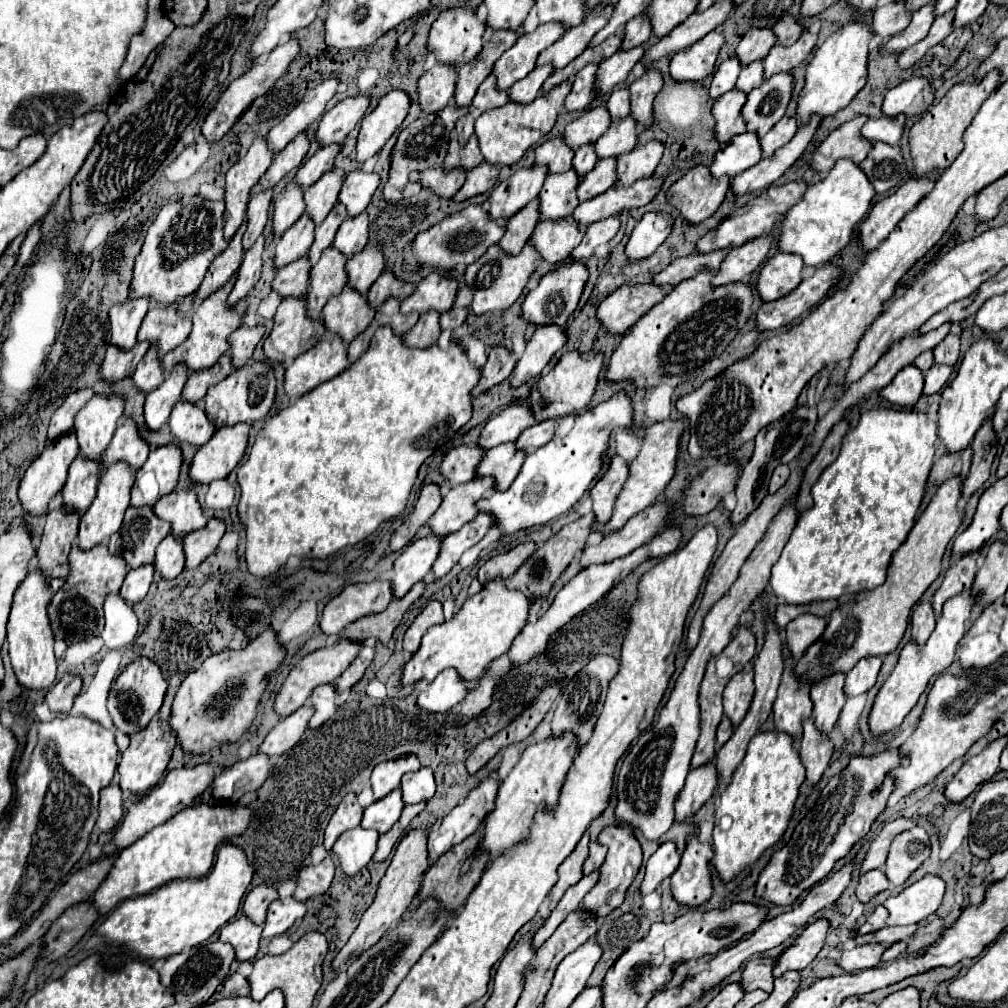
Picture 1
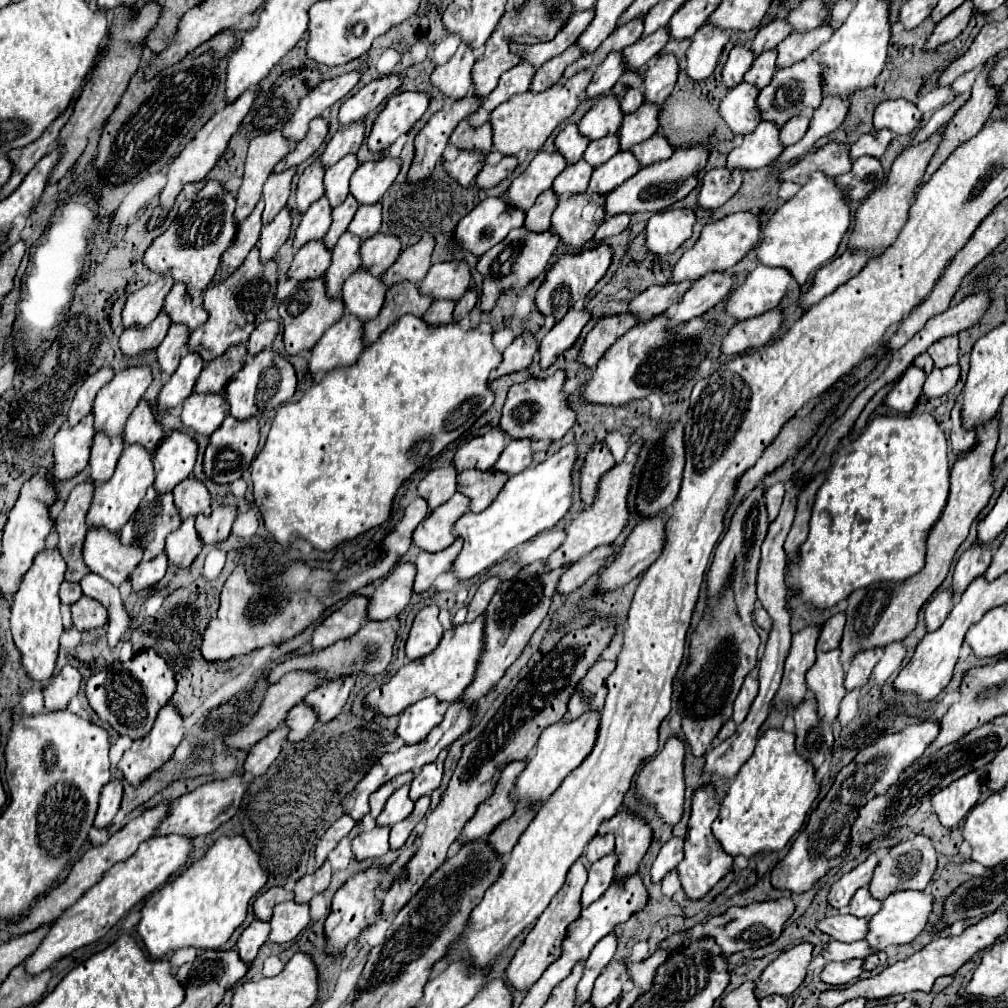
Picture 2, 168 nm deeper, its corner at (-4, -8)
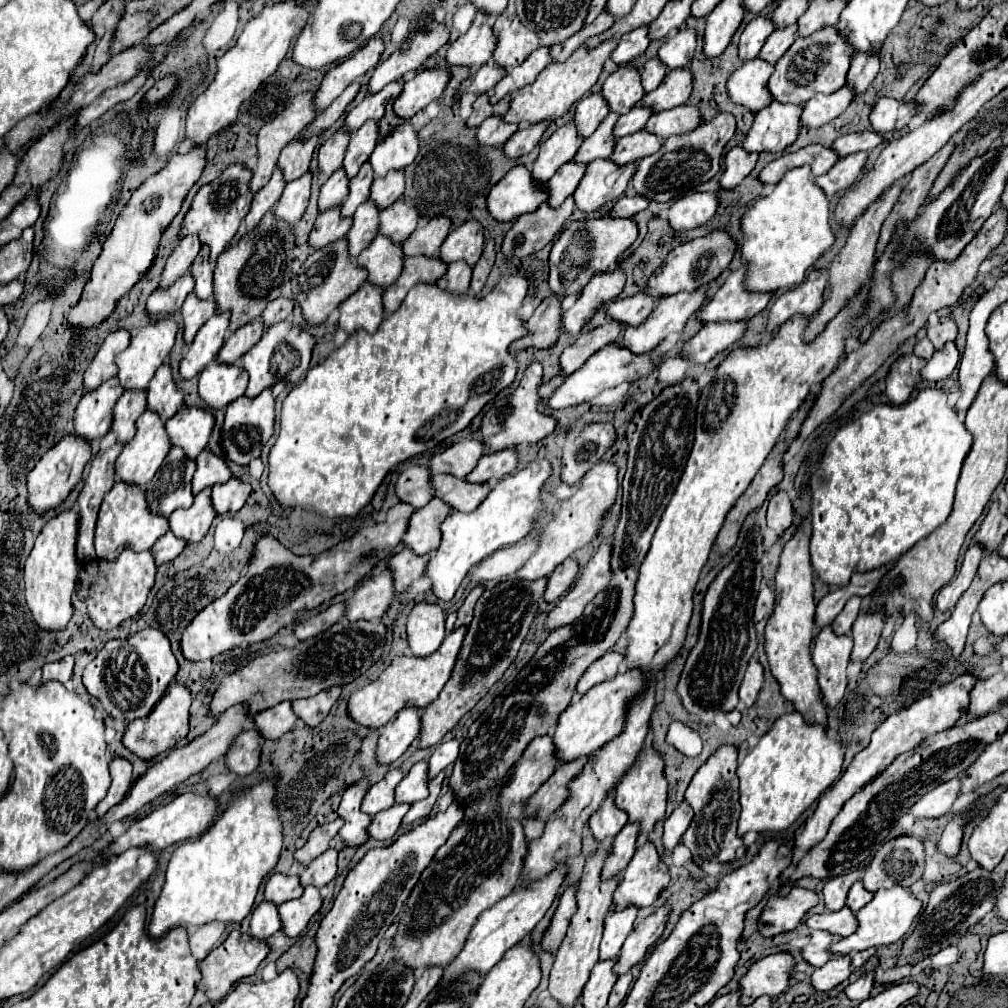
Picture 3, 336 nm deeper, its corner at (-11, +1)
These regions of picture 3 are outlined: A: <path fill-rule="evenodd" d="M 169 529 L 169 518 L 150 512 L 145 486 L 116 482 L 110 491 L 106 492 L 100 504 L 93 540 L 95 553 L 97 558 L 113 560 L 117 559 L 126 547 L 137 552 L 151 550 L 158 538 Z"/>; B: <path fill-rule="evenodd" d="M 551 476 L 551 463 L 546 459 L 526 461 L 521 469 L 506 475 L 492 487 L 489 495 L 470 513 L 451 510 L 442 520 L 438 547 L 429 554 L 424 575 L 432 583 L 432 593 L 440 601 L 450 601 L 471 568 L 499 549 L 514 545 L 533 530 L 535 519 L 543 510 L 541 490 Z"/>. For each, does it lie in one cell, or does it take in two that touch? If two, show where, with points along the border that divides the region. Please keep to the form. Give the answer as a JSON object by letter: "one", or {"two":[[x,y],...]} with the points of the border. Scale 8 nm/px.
{"A":"one","B":"one"}

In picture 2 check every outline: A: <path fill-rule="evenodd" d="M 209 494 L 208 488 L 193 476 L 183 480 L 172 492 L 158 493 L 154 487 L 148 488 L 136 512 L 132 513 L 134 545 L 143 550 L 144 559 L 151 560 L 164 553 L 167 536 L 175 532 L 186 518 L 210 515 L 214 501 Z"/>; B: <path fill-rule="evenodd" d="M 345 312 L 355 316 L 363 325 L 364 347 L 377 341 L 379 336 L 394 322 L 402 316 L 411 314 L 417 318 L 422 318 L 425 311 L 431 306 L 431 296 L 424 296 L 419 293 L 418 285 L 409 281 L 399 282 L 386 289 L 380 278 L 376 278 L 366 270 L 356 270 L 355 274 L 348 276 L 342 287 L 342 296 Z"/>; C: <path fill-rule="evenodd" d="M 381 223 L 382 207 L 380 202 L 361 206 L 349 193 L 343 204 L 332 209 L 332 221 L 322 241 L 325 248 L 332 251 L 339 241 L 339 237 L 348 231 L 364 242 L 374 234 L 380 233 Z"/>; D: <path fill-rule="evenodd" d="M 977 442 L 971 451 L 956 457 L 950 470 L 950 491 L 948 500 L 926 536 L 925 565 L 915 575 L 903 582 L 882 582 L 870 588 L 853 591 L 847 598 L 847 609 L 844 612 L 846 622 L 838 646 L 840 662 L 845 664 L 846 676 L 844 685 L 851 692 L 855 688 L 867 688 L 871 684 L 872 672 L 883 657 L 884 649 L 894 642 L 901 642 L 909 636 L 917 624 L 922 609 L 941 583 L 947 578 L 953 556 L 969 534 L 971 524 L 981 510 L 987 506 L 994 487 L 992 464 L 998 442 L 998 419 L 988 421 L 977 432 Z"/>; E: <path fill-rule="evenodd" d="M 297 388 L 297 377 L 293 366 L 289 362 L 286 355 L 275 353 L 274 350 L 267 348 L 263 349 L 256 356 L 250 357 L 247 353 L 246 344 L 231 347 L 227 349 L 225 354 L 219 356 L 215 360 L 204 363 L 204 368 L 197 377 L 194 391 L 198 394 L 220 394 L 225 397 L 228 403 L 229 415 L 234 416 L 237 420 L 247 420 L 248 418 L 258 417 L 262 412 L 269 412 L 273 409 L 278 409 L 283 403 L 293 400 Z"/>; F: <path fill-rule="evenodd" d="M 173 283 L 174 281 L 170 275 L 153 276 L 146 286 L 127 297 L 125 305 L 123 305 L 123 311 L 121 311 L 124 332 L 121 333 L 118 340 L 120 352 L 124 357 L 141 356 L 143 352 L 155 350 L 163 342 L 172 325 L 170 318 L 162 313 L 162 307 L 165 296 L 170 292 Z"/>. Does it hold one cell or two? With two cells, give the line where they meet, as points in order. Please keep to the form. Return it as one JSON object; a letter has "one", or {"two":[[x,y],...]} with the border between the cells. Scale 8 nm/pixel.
{"A":{"two":[[172,492],[172,500],[182,520]]},"B":{"two":[[386,289],[380,311],[364,325]]},"C":{"two":[[359,205],[346,227],[347,230]]},"D":{"two":[[883,649],[877,646],[860,651],[850,661],[847,668]]},"E":{"two":[[249,356],[244,366],[224,386],[223,393]]},"F":{"two":[[161,313],[143,328],[132,326],[124,329]]}}

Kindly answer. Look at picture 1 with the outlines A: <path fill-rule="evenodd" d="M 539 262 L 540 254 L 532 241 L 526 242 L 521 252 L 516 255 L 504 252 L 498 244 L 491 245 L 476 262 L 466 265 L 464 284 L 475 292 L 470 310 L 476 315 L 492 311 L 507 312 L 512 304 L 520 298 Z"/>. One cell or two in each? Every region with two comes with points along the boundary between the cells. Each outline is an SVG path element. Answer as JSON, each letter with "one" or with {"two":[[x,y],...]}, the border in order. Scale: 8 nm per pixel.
{"A":"one"}

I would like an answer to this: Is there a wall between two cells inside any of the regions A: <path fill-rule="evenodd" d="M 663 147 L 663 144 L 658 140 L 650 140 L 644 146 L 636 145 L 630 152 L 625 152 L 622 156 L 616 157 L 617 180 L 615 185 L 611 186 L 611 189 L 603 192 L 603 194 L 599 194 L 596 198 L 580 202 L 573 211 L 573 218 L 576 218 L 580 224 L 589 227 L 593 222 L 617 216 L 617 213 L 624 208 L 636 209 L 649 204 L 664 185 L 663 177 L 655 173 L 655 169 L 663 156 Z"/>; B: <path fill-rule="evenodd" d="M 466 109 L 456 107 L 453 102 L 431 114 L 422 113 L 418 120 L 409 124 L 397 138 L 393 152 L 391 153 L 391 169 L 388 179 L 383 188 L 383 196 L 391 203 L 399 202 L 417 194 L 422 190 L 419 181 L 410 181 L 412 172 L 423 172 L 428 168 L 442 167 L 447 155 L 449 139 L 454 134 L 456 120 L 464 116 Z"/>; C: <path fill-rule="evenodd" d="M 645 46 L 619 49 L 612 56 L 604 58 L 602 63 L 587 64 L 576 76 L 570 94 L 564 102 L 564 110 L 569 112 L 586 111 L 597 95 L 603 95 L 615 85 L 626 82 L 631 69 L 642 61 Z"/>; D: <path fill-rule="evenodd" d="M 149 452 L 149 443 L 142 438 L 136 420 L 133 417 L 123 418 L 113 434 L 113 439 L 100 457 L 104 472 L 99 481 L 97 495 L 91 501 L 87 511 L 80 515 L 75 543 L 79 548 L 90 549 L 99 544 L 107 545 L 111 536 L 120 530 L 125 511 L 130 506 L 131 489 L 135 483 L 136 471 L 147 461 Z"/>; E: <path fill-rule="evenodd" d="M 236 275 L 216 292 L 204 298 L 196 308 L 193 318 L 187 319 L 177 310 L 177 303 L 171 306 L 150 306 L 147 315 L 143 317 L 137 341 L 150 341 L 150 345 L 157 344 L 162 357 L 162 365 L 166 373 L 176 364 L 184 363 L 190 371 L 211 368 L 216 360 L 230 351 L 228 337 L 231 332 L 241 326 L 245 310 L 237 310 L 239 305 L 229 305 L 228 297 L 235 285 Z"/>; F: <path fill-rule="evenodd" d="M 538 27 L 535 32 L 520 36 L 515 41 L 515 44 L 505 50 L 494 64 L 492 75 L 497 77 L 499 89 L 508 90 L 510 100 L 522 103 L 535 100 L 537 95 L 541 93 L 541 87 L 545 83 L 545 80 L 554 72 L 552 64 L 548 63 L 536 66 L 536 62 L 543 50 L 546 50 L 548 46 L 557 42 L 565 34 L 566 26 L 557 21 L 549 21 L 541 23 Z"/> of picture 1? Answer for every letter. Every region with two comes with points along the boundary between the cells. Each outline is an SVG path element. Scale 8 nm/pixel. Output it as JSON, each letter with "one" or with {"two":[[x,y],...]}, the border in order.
{"A":{"two":[[654,173],[636,179],[630,184],[616,183]]},"B":"one","C":{"two":[[598,65],[595,72],[597,94]]},"D":{"two":[[104,469],[114,461],[125,460],[135,471]]},"E":{"two":[[192,319],[191,331],[188,336],[168,350],[163,357]]},"F":{"two":[[536,67],[515,81],[507,89]]}}

